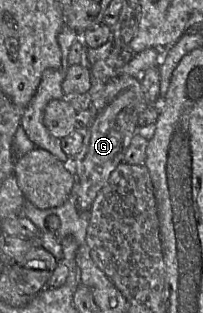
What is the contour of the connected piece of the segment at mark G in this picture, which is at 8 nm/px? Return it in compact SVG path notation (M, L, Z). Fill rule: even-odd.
M122 75L110 79L102 90L91 97L91 117L82 147L73 157L79 194L76 208L79 212L90 211L98 192L107 183L112 172L121 164L135 133L139 116L149 107L140 79Z

